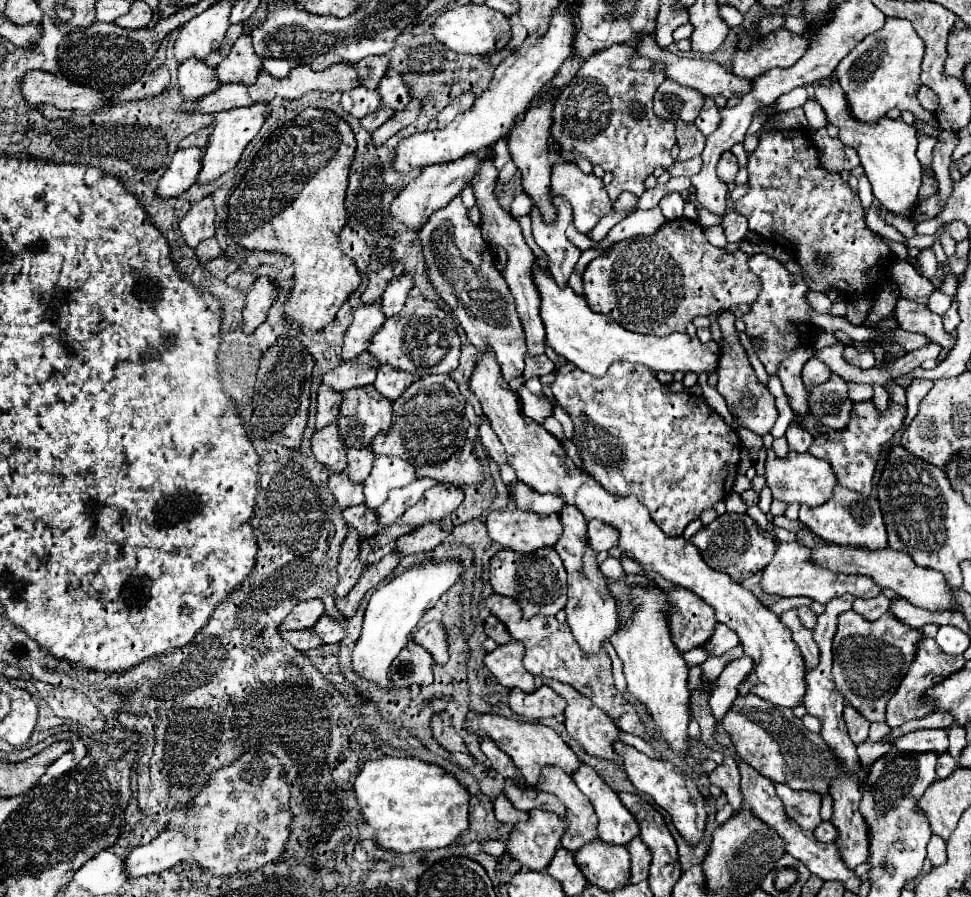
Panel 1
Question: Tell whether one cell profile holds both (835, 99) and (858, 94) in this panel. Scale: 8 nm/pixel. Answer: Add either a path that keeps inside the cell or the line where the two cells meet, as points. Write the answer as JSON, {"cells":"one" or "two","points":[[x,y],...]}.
{"cells":"two","points":[[834,75],[839,77],[841,86],[844,88],[852,115],[857,117],[857,120],[863,122]]}

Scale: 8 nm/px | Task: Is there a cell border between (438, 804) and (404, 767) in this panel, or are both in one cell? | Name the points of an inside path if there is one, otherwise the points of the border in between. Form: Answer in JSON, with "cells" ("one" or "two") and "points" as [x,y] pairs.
{"cells":"one","points":[[427,811],[407,797]]}

